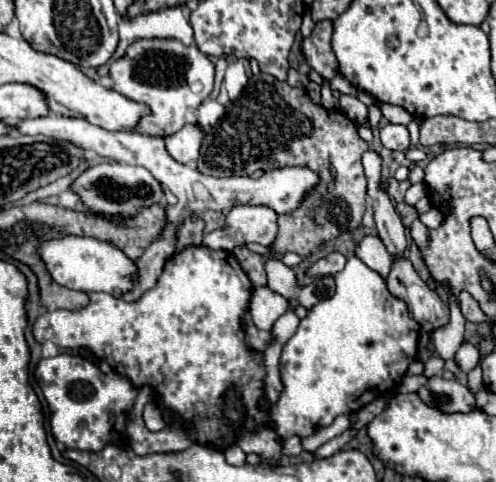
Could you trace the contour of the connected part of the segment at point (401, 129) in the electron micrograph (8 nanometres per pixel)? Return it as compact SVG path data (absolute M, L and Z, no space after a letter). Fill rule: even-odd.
M388 124L380 130L380 140L384 144L384 148L388 150L400 150L406 152L410 146L410 134L406 130L406 126L400 124Z

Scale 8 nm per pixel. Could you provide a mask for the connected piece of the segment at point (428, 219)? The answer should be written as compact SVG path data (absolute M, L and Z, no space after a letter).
M432 208L432 210L428 210L428 212L424 212L424 214L418 214L418 220L426 226L426 228L438 228L440 224L442 224L442 214L436 210L436 208Z

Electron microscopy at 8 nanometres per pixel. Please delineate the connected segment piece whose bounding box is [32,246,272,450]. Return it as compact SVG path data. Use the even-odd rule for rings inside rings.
M206 246L184 248L172 254L158 278L158 284L144 292L138 300L126 302L106 292L90 292L90 304L78 312L56 310L38 316L32 334L36 342L44 344L52 340L60 348L78 350L86 348L96 358L106 360L118 374L126 376L136 388L150 386L158 406L186 422L188 434L200 446L214 450L228 450L238 442L238 430L258 430L270 424L270 410L260 404L264 398L266 364L262 352L250 348L244 336L244 316L248 314L254 286L232 252L212 250ZM230 392L236 394L236 406L242 410L242 418L230 424L224 416Z

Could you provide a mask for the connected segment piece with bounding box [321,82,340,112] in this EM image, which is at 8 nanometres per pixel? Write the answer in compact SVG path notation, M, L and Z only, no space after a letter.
M324 82L324 86L321 87L321 104L326 108L326 110L330 110L330 112L334 112L334 110L338 110L338 108L340 108L338 100L336 100L332 92L330 92L328 82Z

